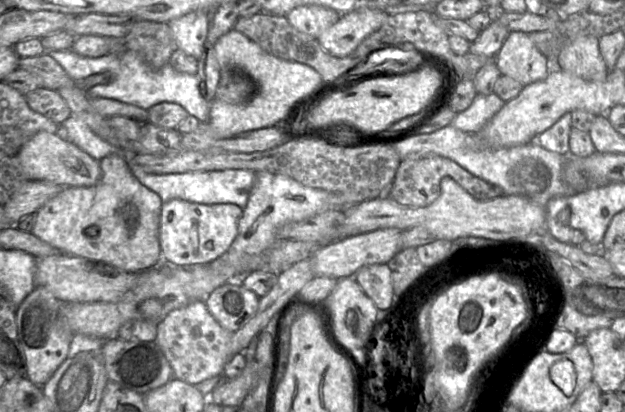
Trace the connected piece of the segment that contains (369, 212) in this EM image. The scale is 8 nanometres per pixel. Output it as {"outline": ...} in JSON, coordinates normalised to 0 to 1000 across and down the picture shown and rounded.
{"outline":[[[722,430],[704,442],[704,473],[680,502],[656,502],[638,495],[622,476],[582,485],[550,510],[552,532],[544,546],[544,580],[586,566],[602,556],[634,553],[650,558],[678,551],[698,580],[720,585],[736,575],[773,575],[792,585],[829,578],[858,583],[874,561],[874,502],[853,490],[837,473],[803,473],[786,485],[765,485],[754,476]]]}

